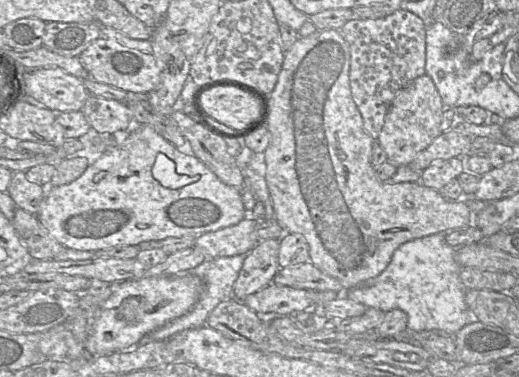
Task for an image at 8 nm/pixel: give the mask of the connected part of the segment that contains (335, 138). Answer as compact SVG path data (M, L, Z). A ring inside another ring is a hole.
M317 30L307 37L299 37L290 49L286 50L277 83L273 91L265 97L266 118L264 124L270 132L270 142L263 153L263 161L266 166L265 179L273 203L274 218L285 233L297 233L304 236L309 246L310 262L323 273L338 279L345 291L361 286L382 273L388 266L394 251L401 244L413 239L437 233L447 233L472 225L472 210L466 198L450 201L444 198L440 192L426 187L420 182L389 184L381 182L377 178L375 168L371 164L374 140L366 132L361 113L352 98L349 71L350 49L340 30Z

